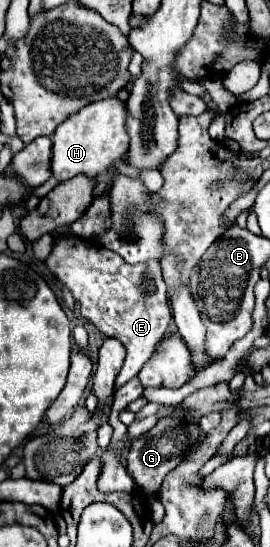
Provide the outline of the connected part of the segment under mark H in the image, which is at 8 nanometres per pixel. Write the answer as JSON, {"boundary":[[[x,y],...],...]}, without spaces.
{"boundary":[[[117,97],[101,99],[83,107],[77,115],[71,115],[63,121],[53,133],[53,151],[51,151],[51,173],[57,181],[69,181],[75,175],[87,175],[89,179],[99,179],[107,171],[117,169],[119,172],[139,178],[149,192],[158,191],[163,185],[163,177],[158,170],[135,169],[121,161],[121,155],[127,153],[129,135],[125,131],[125,103]]]}

